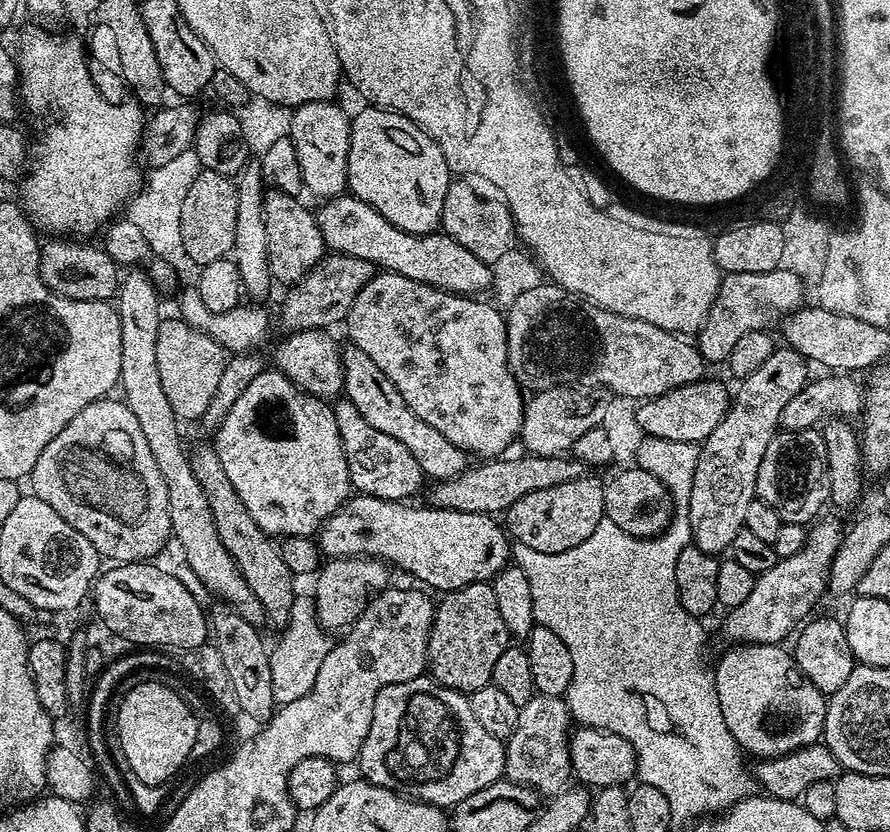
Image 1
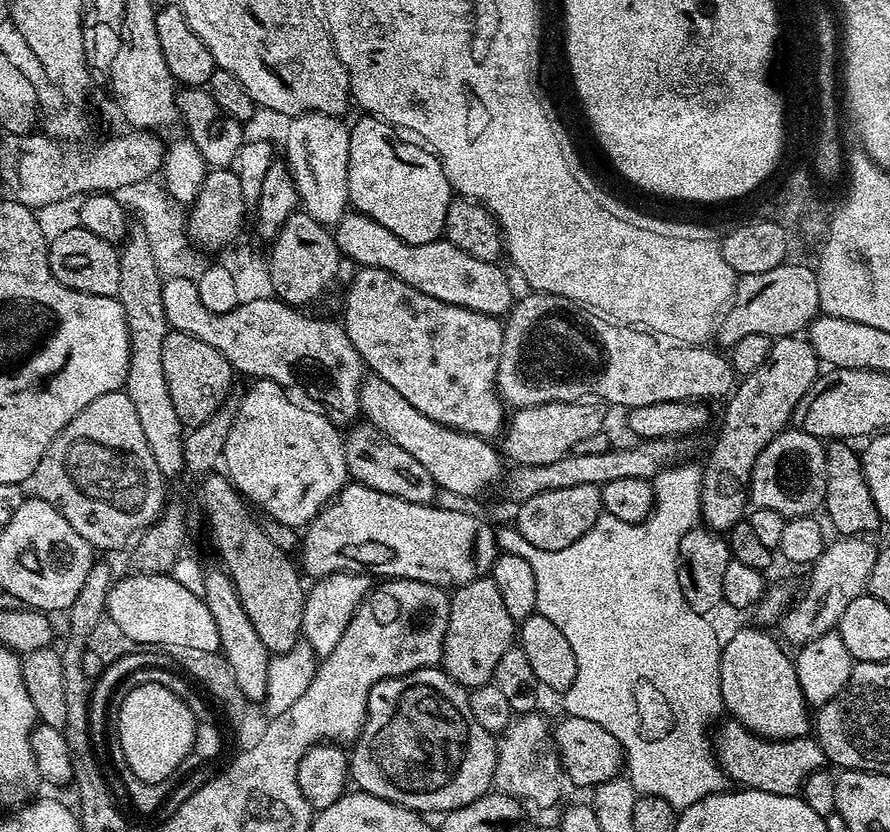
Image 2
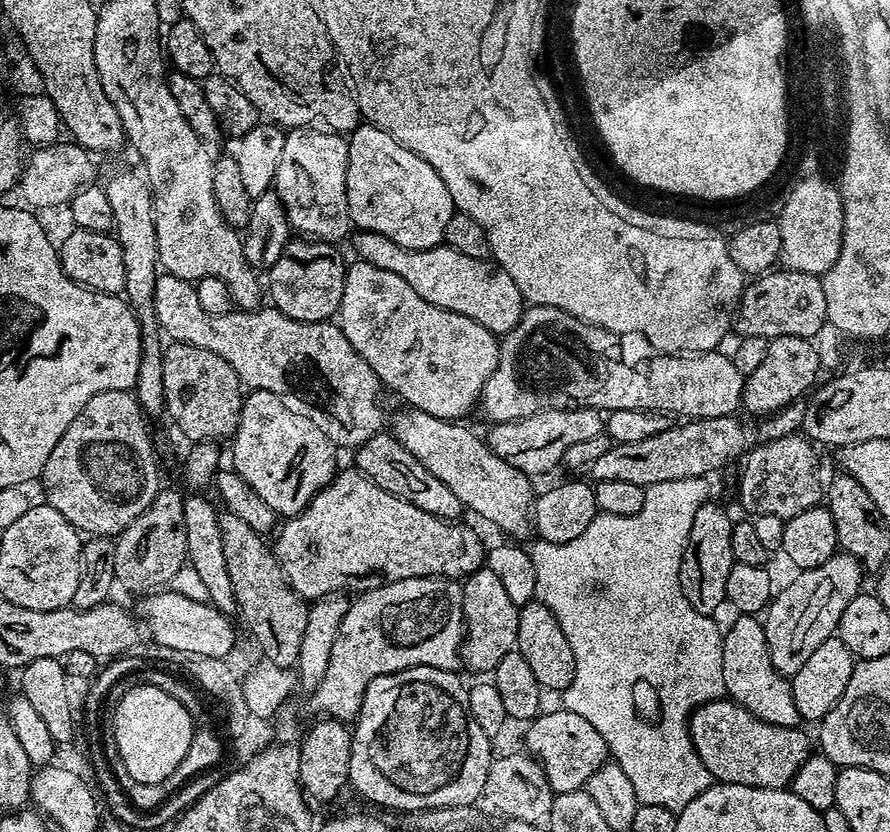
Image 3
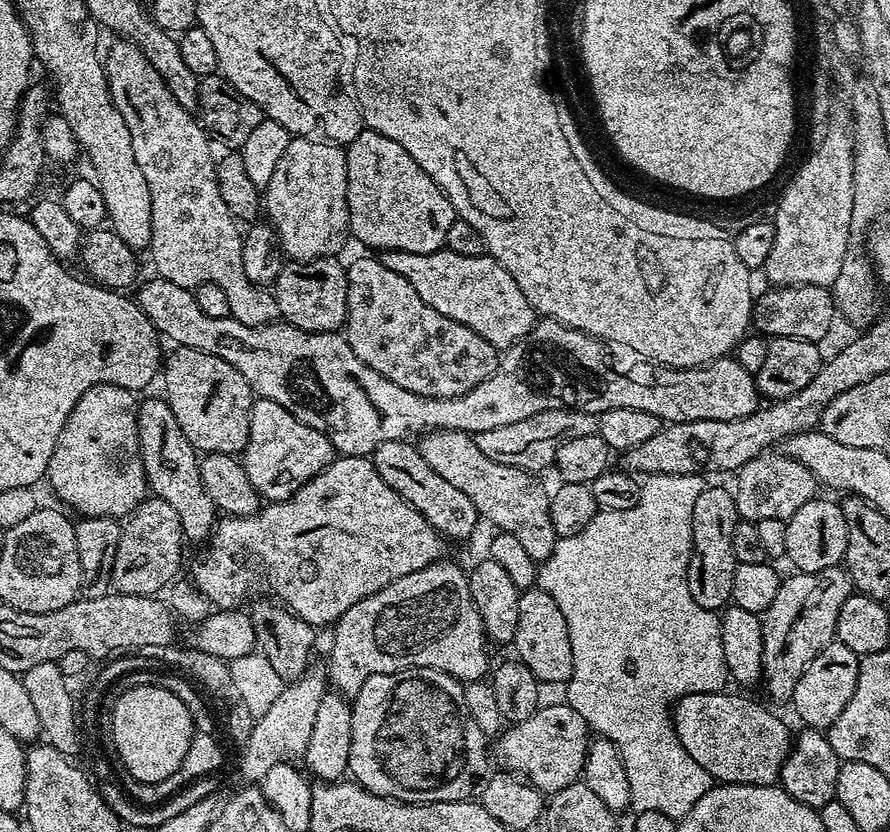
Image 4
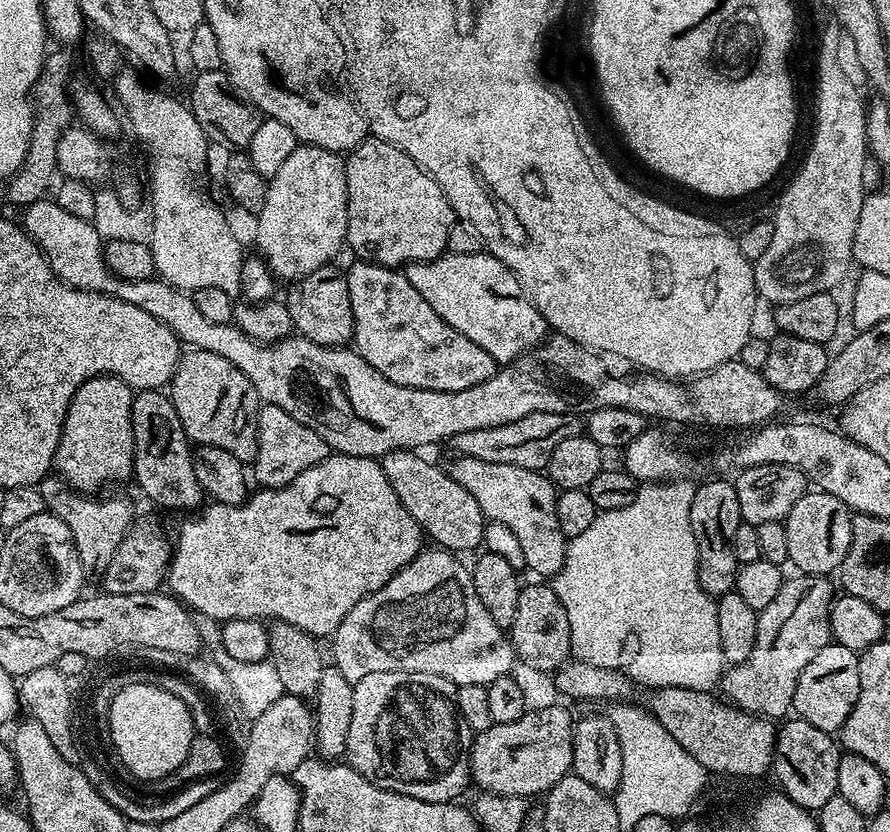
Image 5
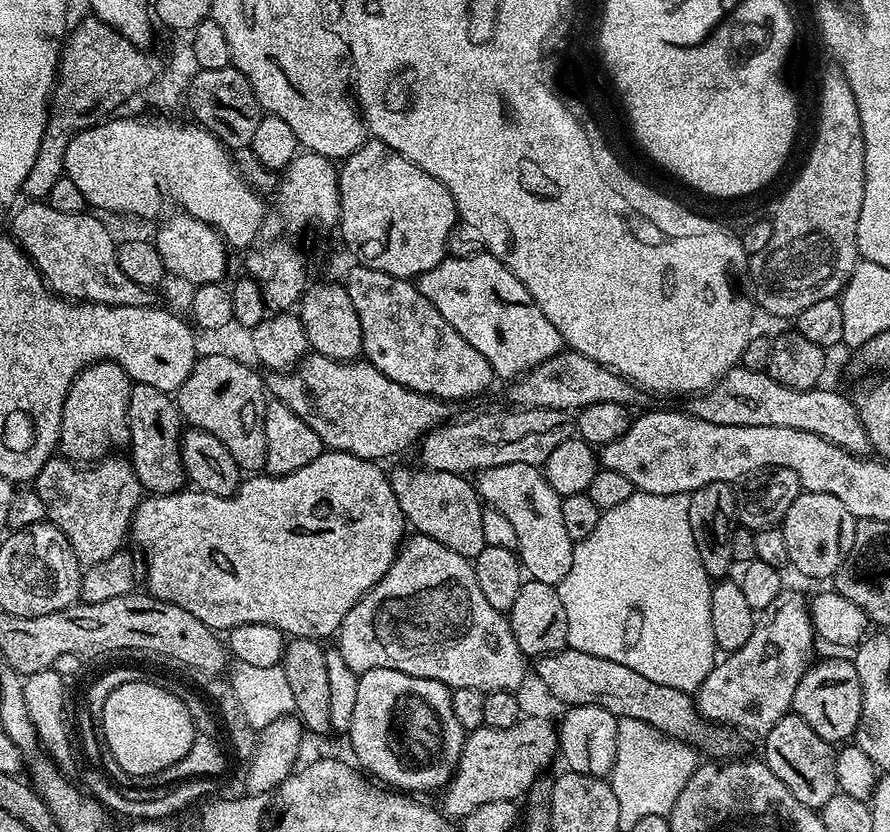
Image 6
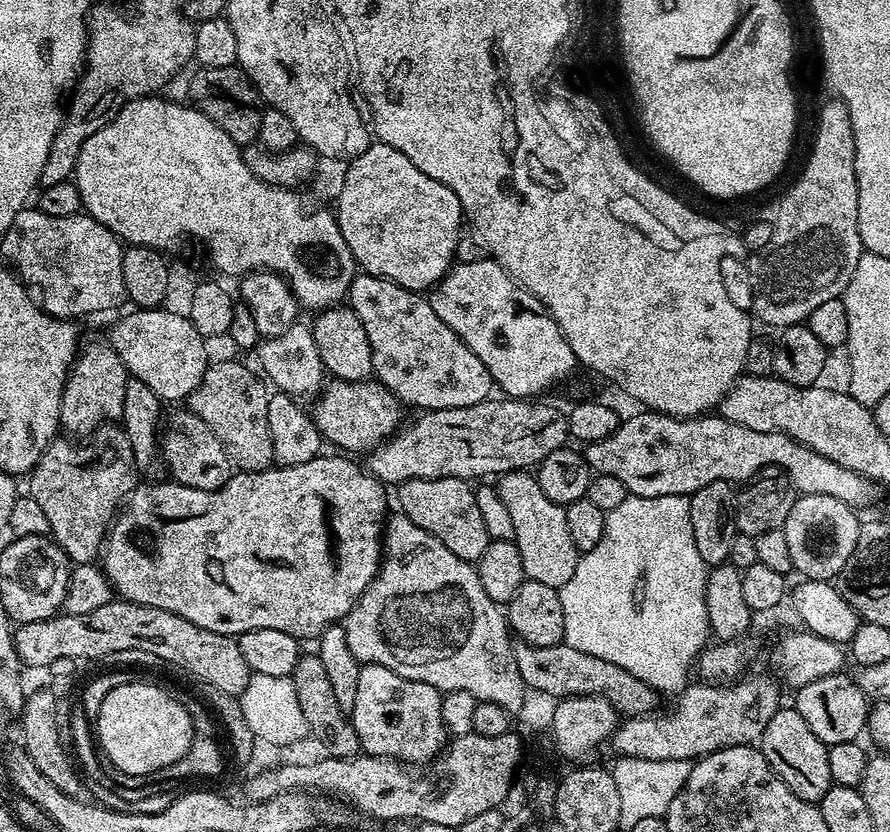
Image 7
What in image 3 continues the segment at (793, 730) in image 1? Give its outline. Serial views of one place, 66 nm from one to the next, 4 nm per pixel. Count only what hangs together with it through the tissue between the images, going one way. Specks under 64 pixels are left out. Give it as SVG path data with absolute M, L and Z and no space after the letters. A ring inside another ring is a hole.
M740 614L723 633L722 678L724 691L736 704L753 712L762 722L795 728L801 723L789 677L782 675L770 658L763 623L755 615Z

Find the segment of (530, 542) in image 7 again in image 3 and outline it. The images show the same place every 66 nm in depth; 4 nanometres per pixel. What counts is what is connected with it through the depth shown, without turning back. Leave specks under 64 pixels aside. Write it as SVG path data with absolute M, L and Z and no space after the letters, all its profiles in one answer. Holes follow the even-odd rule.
M417 408L403 411L390 420L390 432L396 441L406 446L406 450L410 450L410 454L414 454L414 458L418 458L418 462L438 478L438 482L446 482L447 488L454 490L469 513L489 520L494 527L509 532L512 535L509 537L517 541L527 541L527 536L531 537L534 532L534 491L530 477L510 466L510 462L498 458L498 454L490 450L487 439L481 433L479 436L471 432L467 423L434 418Z

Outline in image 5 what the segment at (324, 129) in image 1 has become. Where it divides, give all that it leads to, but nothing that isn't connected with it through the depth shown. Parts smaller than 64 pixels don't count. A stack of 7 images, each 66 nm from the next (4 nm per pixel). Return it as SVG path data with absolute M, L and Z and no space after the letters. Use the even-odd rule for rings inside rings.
M297 143L296 149L282 162L278 174L267 181L264 205L260 208L256 224L256 244L259 255L268 263L277 281L295 282L314 274L314 270L327 268L340 251L345 251L348 239L348 195L346 194L345 157L313 144Z

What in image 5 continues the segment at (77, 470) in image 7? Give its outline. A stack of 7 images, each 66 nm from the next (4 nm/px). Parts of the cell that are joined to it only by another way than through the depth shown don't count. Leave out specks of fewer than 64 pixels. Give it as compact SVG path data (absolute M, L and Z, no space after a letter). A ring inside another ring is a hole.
M60 476L44 477L37 488L42 494L45 509L70 527L84 574L90 578L103 576L114 552L118 550L118 544L122 542L134 520L131 504L122 496L98 498L99 496L80 493L70 488Z

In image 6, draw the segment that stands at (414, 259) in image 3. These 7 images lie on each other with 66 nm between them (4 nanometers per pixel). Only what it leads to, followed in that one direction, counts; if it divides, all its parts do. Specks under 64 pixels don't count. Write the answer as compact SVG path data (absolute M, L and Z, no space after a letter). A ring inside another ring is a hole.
M487 254L466 258L448 256L438 266L434 266L434 270L428 270L418 277L418 287L430 306L434 306L434 310L438 310L438 314L442 314L442 318L446 318L446 322L450 322L450 326L454 326L454 330L458 330L458 334L462 334L462 338L466 338L466 342L470 342L470 346L474 346L474 350L486 358L486 362L490 362L493 373L499 379L501 376L507 382L515 381L531 372L534 366L559 354L565 347L564 339L558 330L554 330L550 318L538 310L526 286L522 286L519 278L498 258Z

